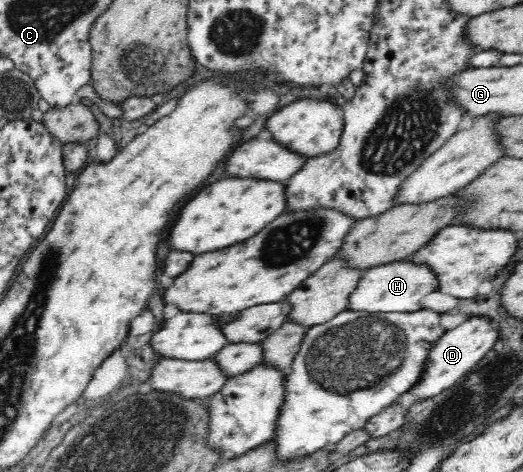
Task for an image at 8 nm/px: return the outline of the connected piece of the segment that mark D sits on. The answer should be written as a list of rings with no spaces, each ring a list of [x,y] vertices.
[[[470,317],[456,328],[446,331],[432,344],[424,360],[424,370],[408,393],[416,397],[416,402],[420,402],[454,386],[456,380],[466,376],[472,370],[472,366],[476,366],[476,363],[486,356],[486,352],[494,346],[496,340],[498,340],[498,332],[495,325],[490,323],[489,319],[481,317]]]

